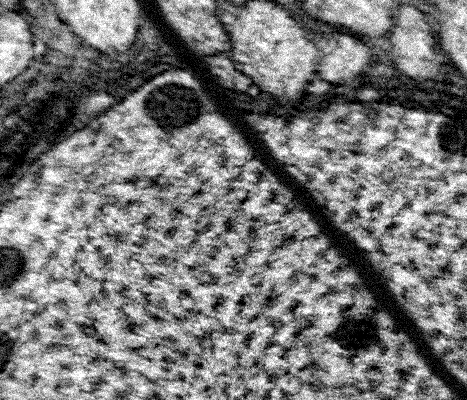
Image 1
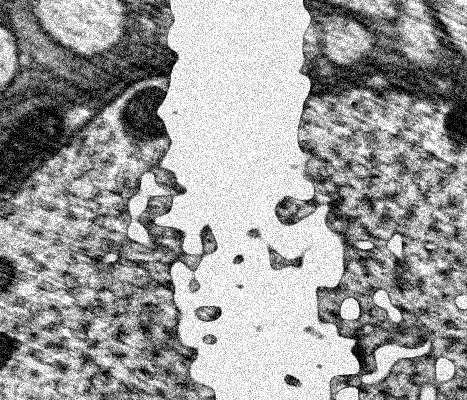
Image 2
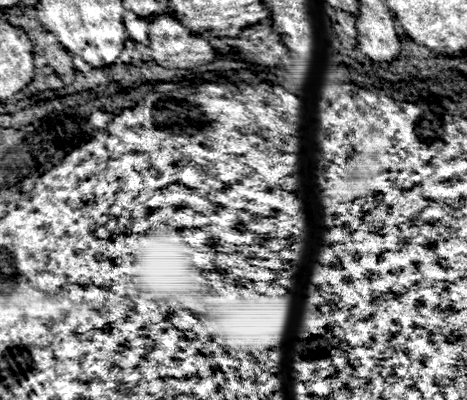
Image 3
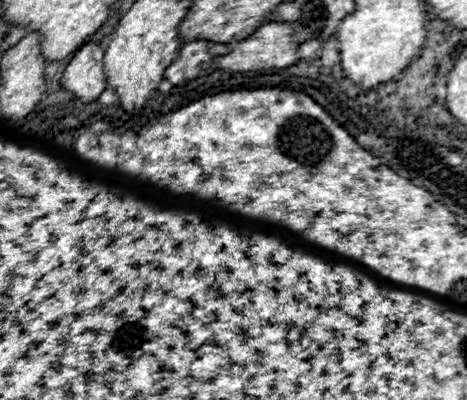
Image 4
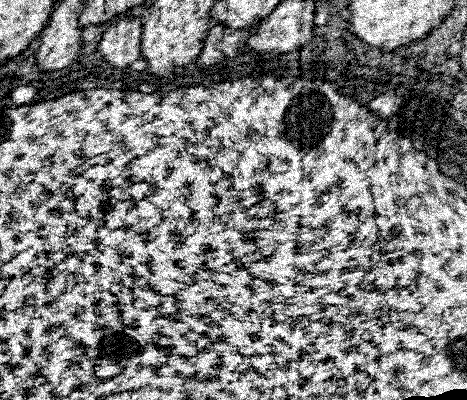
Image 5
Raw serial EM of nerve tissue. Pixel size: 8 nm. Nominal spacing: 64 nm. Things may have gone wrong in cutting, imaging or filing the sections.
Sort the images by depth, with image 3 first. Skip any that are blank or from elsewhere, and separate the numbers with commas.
3, 5, 2, 1, 4

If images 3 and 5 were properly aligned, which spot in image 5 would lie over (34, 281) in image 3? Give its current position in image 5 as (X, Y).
(453, 275)

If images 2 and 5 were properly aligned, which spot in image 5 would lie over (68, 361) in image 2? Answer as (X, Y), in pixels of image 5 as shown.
(393, 365)

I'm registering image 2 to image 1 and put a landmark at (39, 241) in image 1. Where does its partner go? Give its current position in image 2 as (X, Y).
(28, 255)

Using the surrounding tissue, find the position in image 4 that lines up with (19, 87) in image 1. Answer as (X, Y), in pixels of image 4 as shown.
(452, 129)

